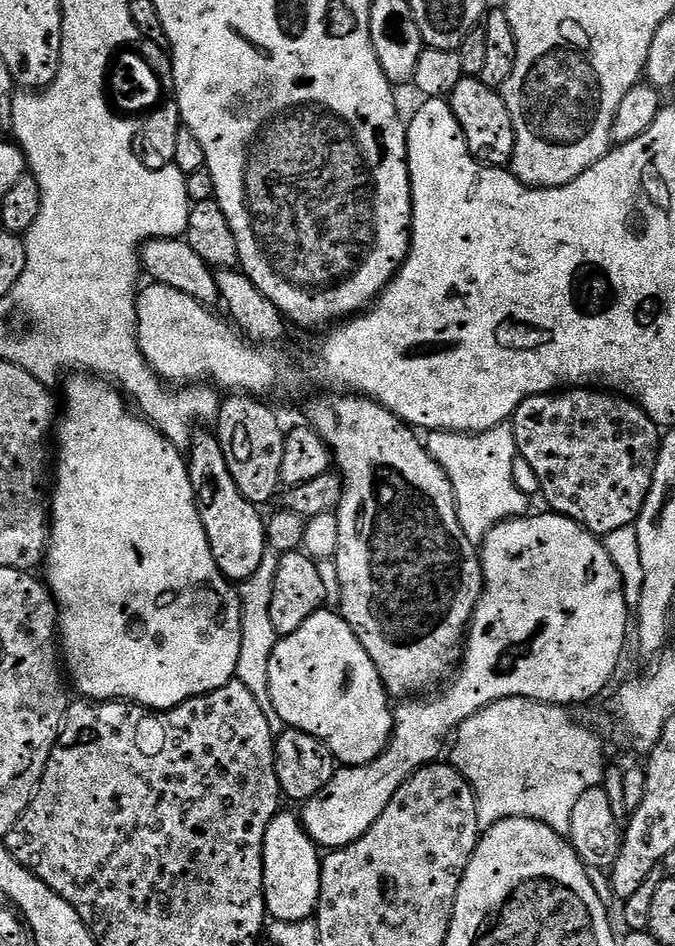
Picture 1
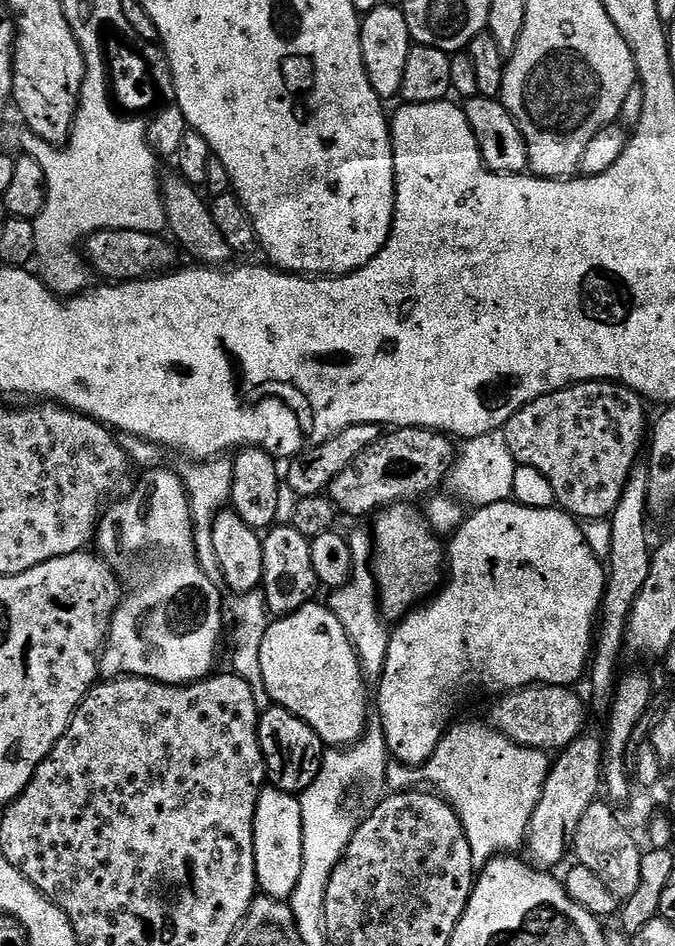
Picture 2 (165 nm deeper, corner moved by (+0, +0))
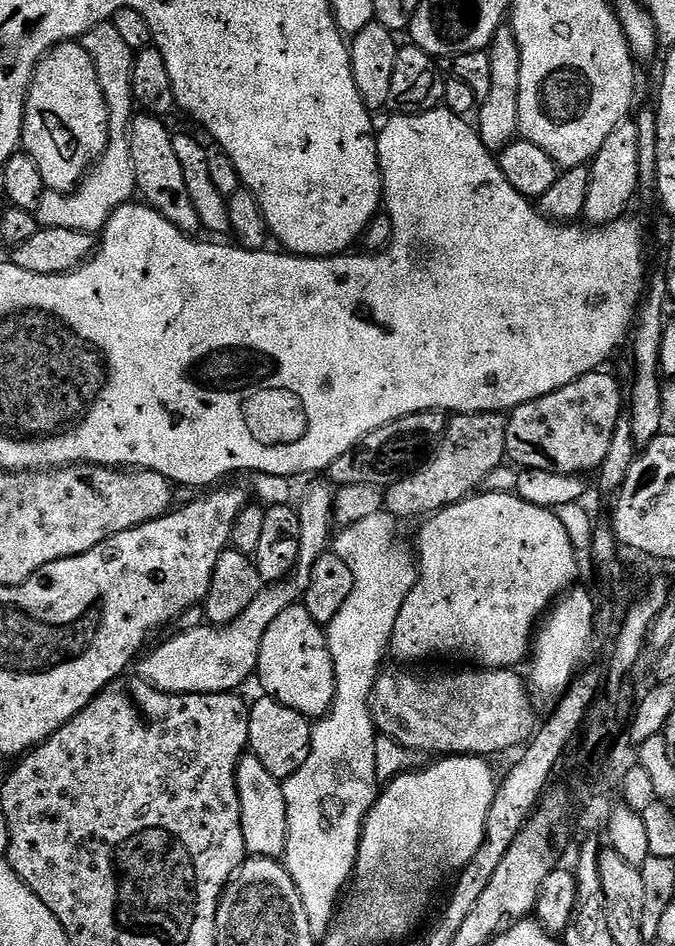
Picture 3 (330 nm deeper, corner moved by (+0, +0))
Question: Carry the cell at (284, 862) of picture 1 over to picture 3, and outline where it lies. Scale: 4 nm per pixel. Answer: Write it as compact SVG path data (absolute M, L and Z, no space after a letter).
M246 754L241 758L236 771L236 785L242 814L245 853L252 858L283 857L288 841L288 807L283 783L276 780L274 774L270 774L270 770L266 770L266 766L262 766L256 756Z

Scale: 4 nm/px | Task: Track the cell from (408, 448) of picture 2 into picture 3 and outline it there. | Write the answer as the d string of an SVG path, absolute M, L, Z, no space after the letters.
M462 412L453 415L448 421L438 454L431 456L428 463L412 476L387 485L384 494L386 511L404 521L415 516L435 516L444 508L461 504L477 490L483 489L486 477L505 463L508 454L507 429L508 416L503 412Z

